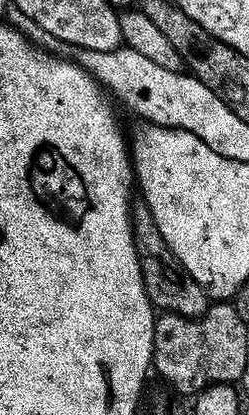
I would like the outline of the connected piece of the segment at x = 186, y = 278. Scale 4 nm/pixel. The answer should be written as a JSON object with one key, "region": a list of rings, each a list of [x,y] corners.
{"region":[[[144,202],[135,203],[131,207],[131,222],[133,224],[133,244],[136,246],[145,292],[151,305],[162,312],[176,313],[188,318],[200,317],[208,307],[208,295],[176,260],[175,254],[168,248],[167,241],[161,235],[151,210]]]}

